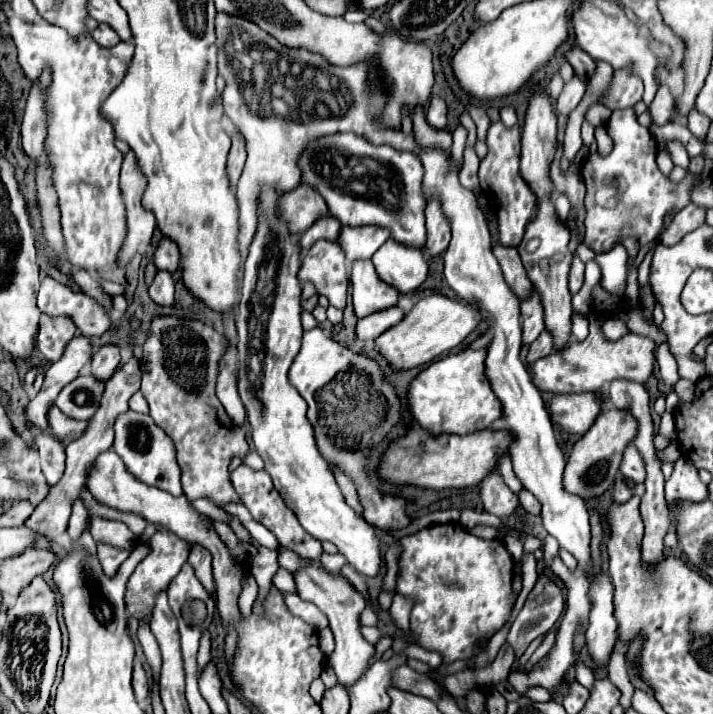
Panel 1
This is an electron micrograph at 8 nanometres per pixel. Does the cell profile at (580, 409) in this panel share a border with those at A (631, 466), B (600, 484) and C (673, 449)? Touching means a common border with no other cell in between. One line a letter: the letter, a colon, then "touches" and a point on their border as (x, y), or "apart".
A: apart
B: touches (593, 422)
C: apart

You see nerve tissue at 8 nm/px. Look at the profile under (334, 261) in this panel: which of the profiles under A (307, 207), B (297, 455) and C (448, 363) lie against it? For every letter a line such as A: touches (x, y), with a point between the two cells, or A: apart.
A: apart
B: touches (298, 270)
C: apart

